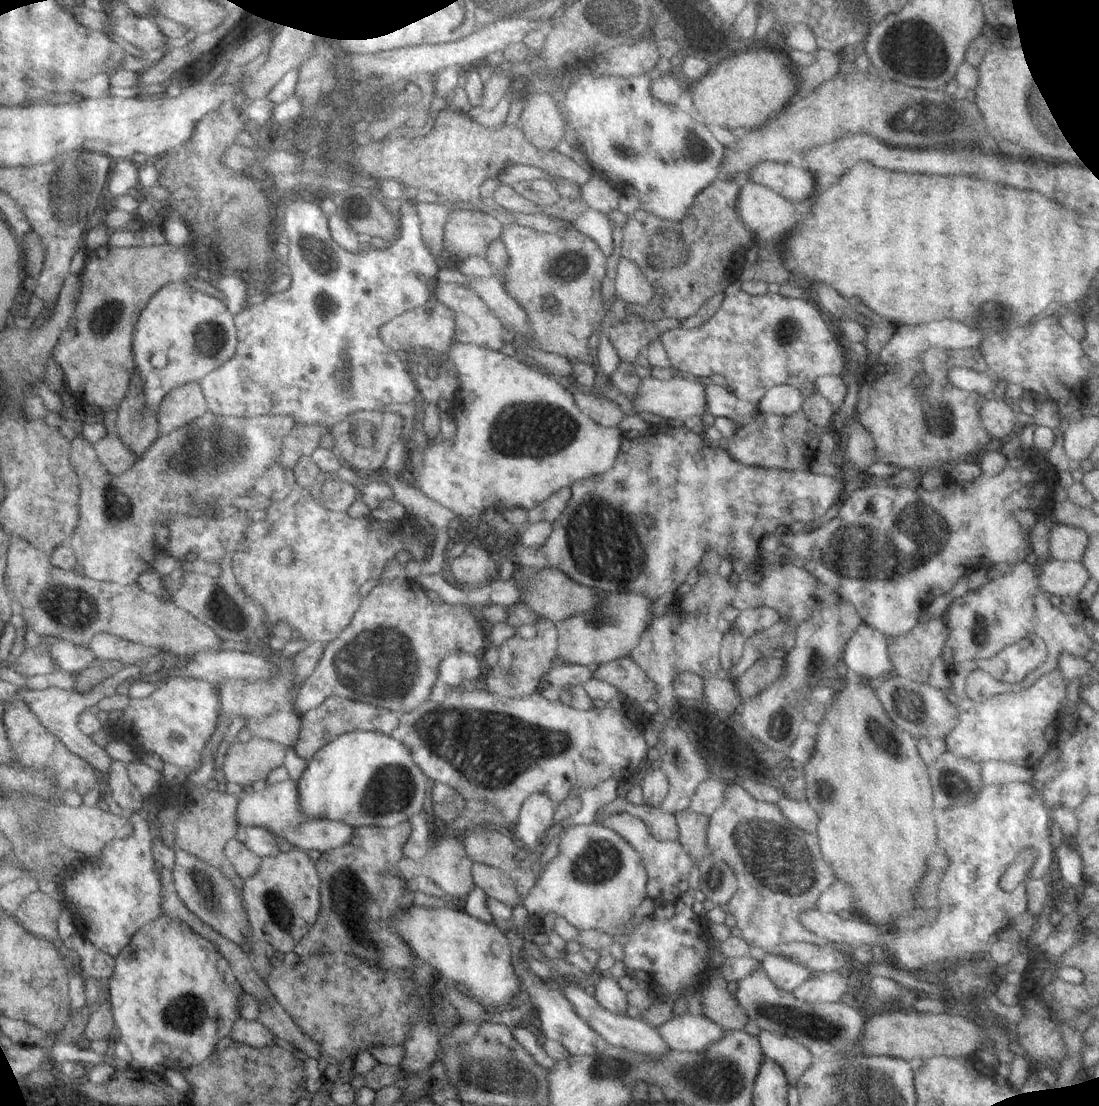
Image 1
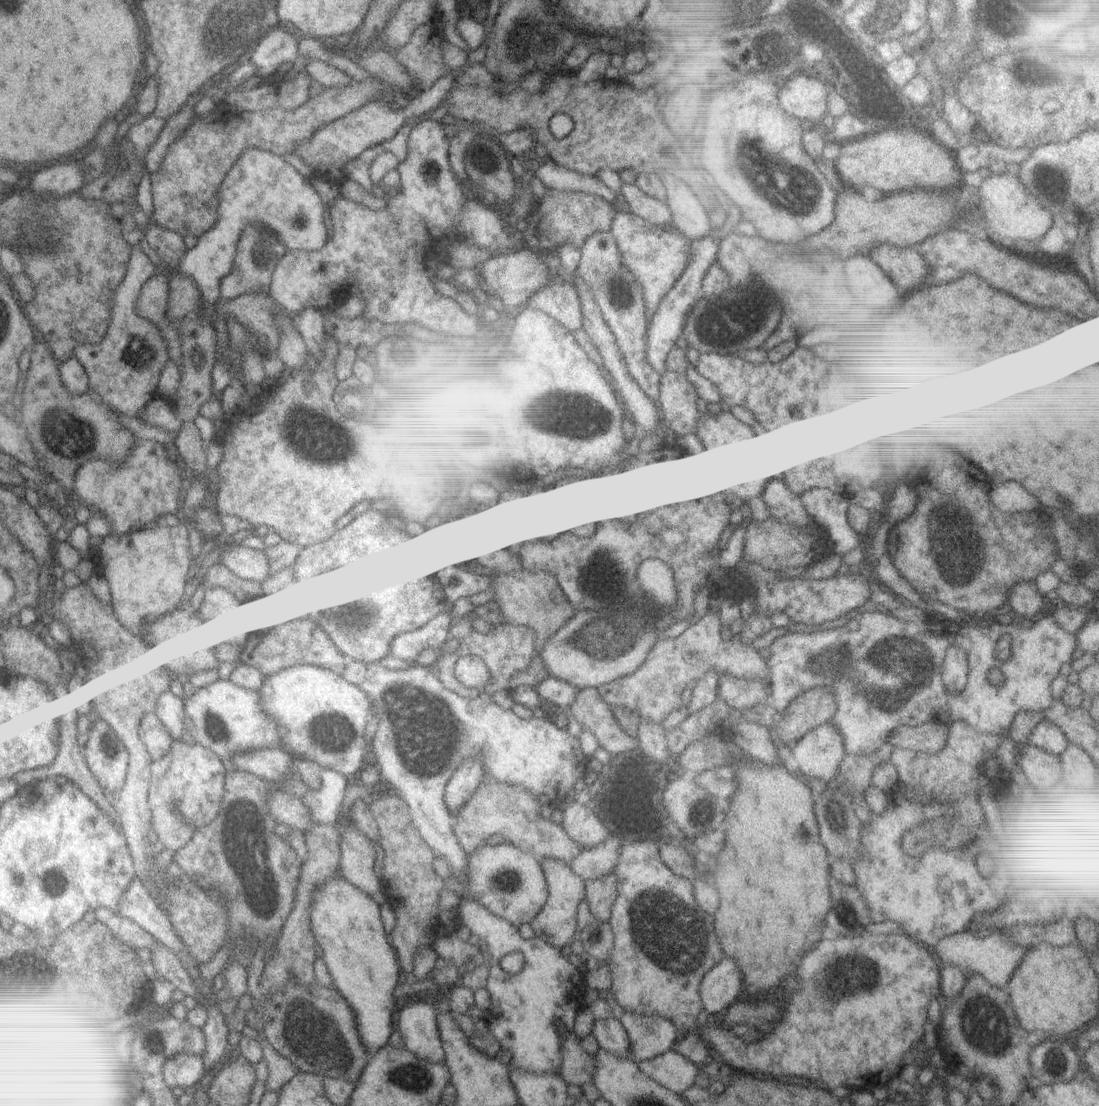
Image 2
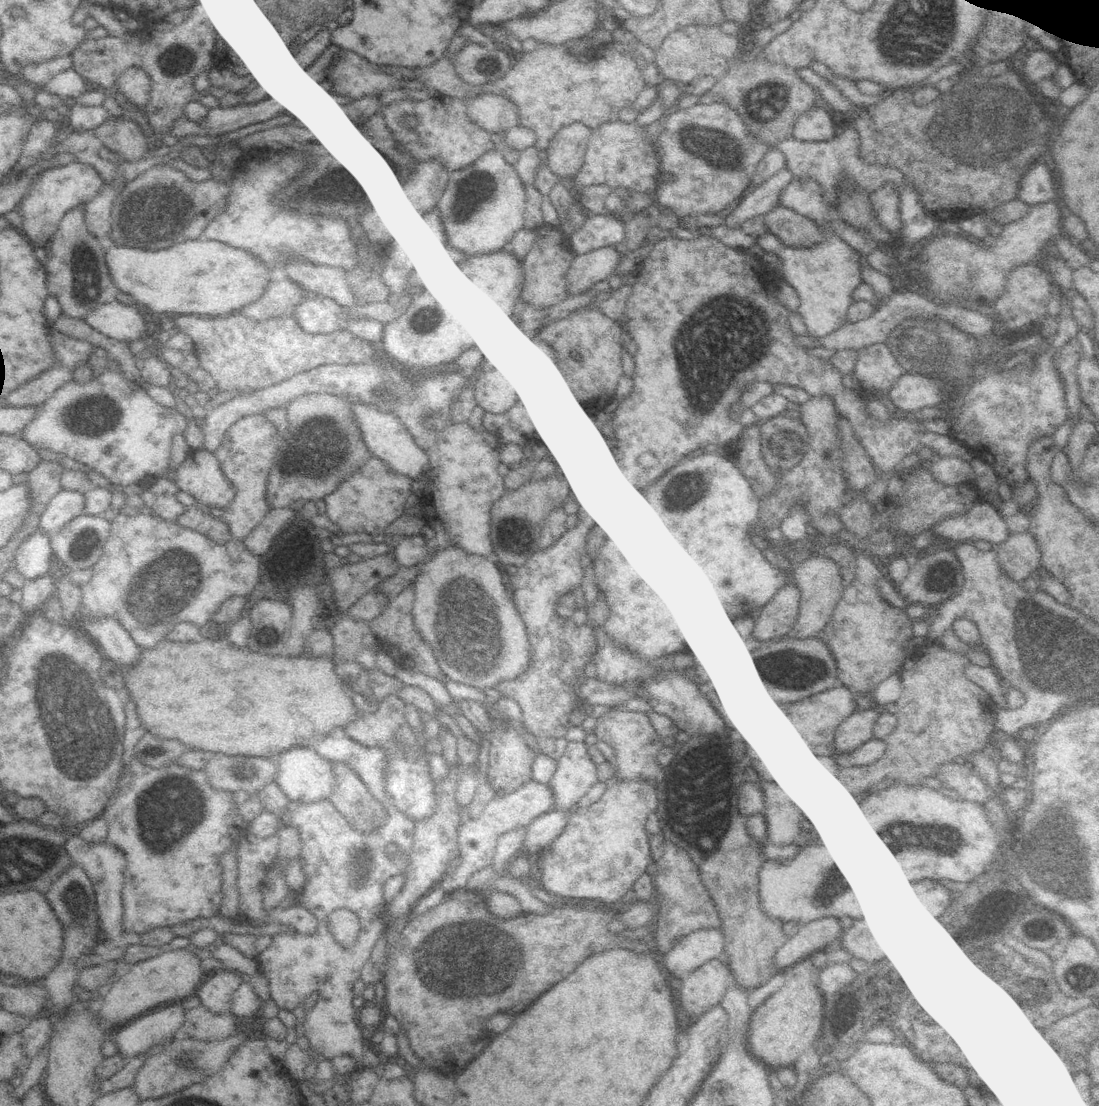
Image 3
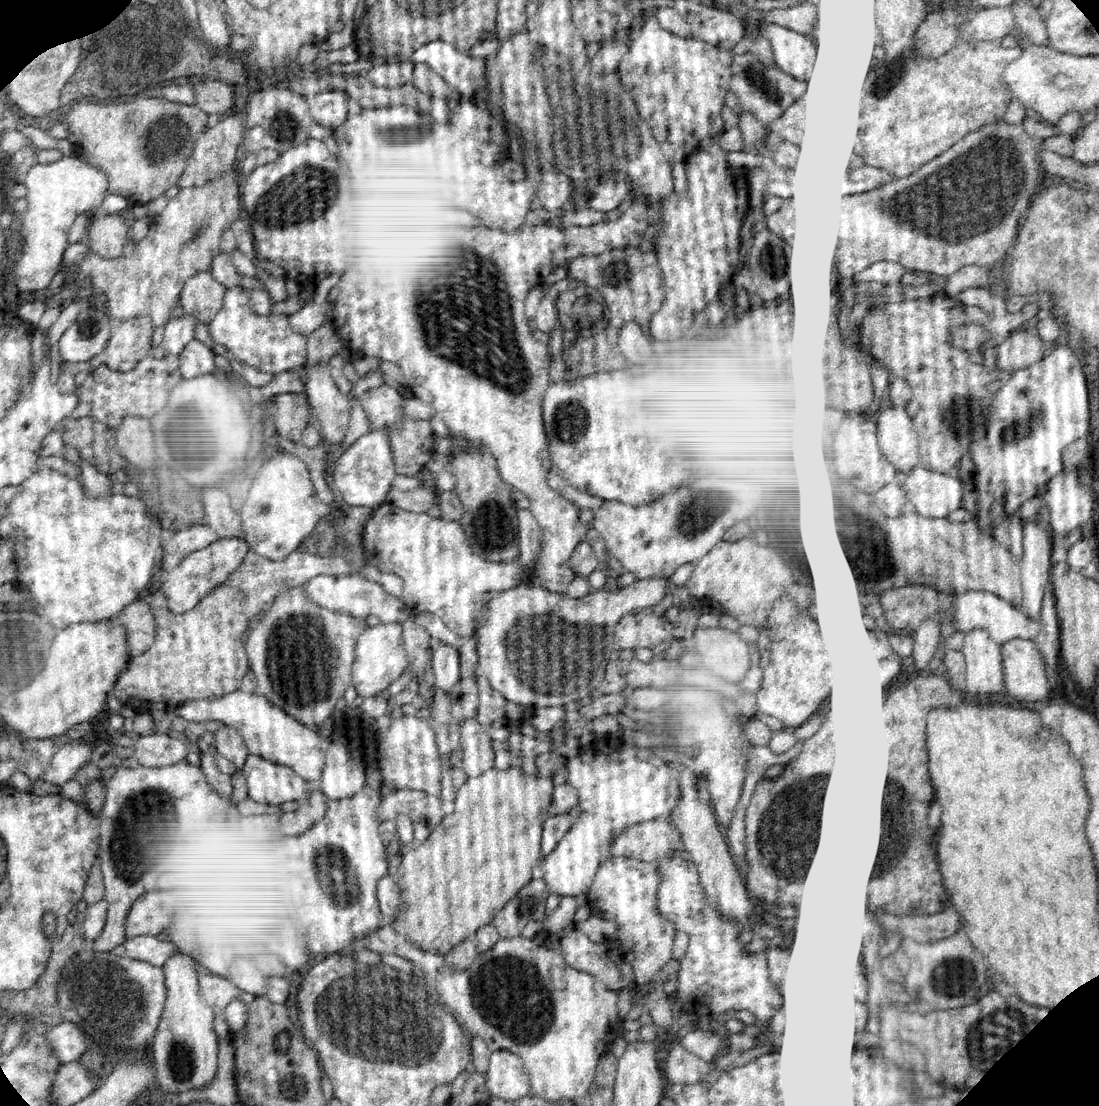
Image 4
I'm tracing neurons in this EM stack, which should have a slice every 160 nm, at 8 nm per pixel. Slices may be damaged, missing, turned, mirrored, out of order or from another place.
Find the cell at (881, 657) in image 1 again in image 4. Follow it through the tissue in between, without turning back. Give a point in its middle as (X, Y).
(616, 787)

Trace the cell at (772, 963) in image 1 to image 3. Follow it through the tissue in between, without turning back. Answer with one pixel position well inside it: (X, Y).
(78, 545)

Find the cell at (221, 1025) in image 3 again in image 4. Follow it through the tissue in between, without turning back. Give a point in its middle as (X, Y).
(693, 1102)

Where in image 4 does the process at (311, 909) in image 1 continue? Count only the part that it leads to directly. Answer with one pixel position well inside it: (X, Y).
(143, 392)

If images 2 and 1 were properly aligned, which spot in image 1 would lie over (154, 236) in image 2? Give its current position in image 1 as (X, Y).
(82, 404)

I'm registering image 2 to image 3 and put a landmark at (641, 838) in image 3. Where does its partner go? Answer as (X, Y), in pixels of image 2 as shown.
(780, 361)

